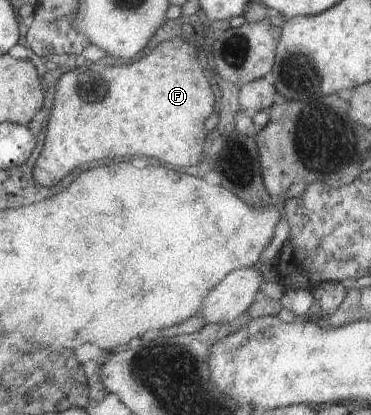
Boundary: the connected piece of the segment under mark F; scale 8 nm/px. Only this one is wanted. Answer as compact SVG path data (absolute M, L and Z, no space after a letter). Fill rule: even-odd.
M176 37L172 40L165 40L157 44L148 55L140 58L133 63L121 65L106 65L100 64L99 61L90 62L88 66L72 67L63 77L59 80L56 91L56 102L54 103L52 113L49 115L48 132L46 135L46 144L37 160L35 166L35 177L41 185L48 188L53 185L60 184L71 169L85 165L90 161L99 161L99 159L113 159L113 157L135 157L135 155L145 155L145 157L153 157L157 161L163 161L167 165L173 167L187 167L191 165L201 164L201 151L203 151L206 130L203 127L203 121L213 113L213 91L209 86L209 82L203 75L203 61L198 58L198 49L193 42Z

